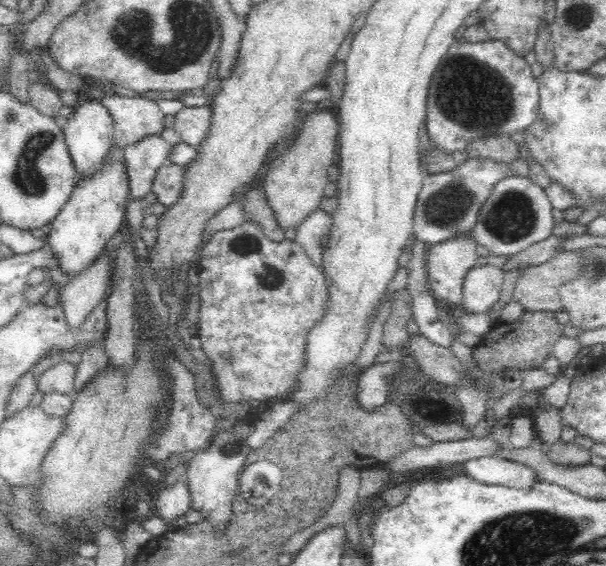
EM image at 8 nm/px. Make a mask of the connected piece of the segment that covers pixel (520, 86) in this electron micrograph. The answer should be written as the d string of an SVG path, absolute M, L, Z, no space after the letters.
M464 39L456 40L441 60L428 88L425 120L431 145L452 153L465 151L468 143L477 138L514 136L537 119L538 102L538 79L533 76L525 58L513 53L505 42L490 39L472 44Z

